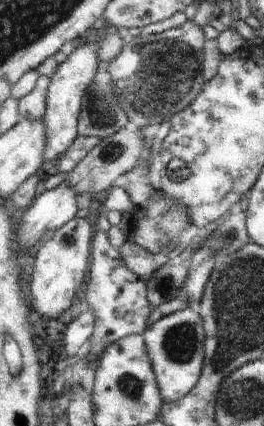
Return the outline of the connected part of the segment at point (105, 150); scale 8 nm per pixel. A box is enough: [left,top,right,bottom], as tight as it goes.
[64,126,145,197]

